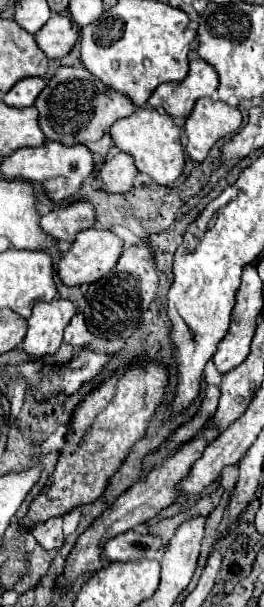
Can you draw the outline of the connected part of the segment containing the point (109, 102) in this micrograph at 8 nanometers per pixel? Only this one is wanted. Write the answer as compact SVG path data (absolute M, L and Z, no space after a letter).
M60 66L56 74L48 80L46 88L36 100L36 110L40 112L40 128L48 140L56 140L66 146L84 144L88 150L106 154L112 146L110 126L134 112L132 100L114 90L108 90L96 76L92 76L82 66Z

